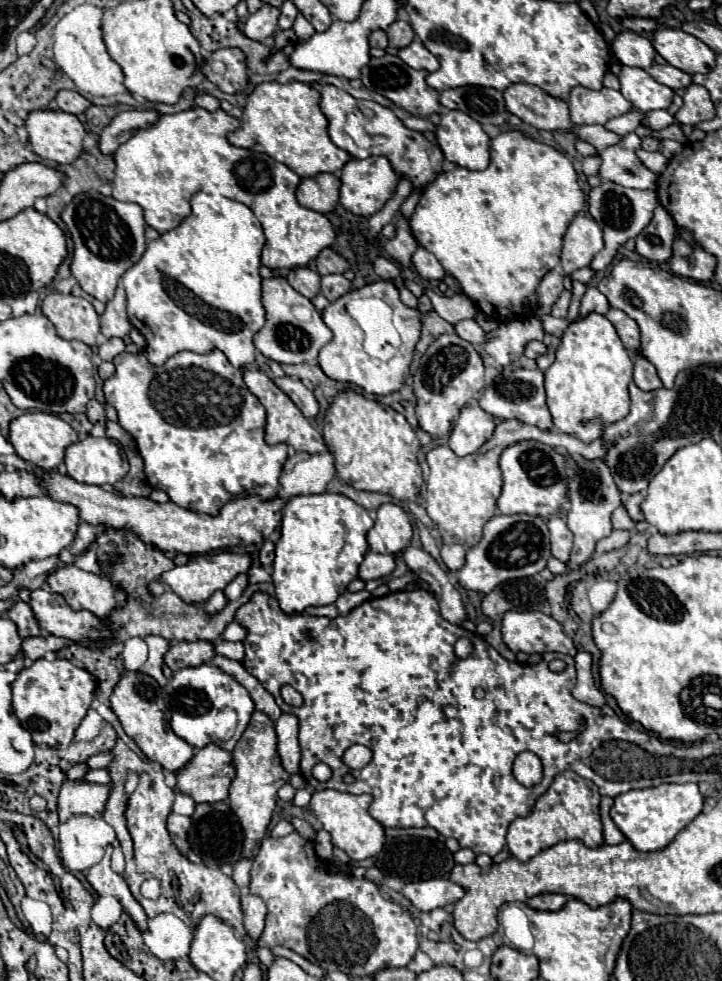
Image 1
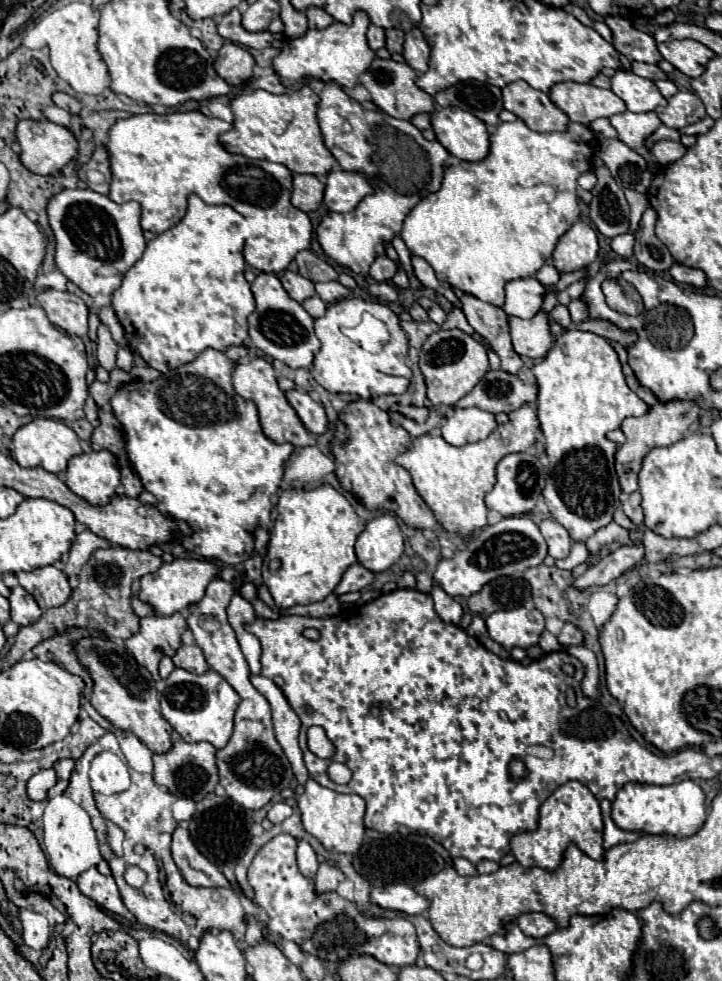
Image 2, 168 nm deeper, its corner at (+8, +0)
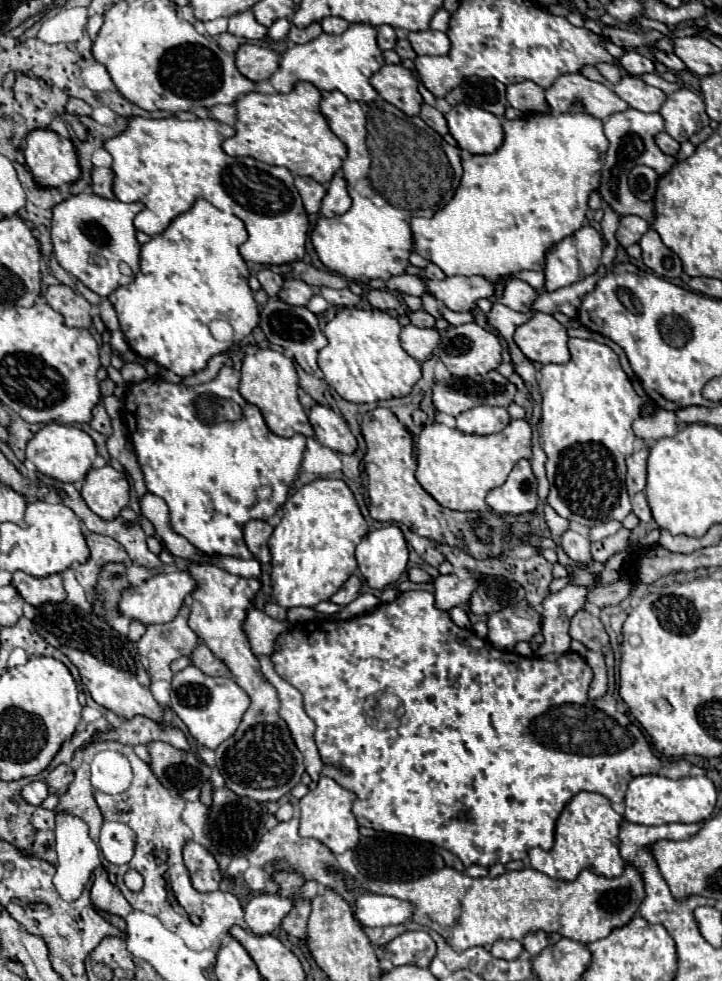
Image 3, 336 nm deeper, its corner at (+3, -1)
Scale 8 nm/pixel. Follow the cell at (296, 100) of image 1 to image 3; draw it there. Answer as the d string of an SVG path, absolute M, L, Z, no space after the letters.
M297 81L293 91L287 95L263 95L251 91L239 97L235 101L235 137L223 143L223 151L233 157L249 155L267 165L285 167L293 175L307 175L319 183L329 183L333 175L341 169L347 157L347 147L329 129L329 123L319 109L319 101L319 89L307 81Z

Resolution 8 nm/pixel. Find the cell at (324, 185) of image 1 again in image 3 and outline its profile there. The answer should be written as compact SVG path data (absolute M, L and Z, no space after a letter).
M295 177L295 187L303 199L305 211L317 213L321 207L321 199L325 197L325 187L311 177Z

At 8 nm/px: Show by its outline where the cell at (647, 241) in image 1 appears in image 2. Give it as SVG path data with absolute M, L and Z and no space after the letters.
M648 208L642 214L640 226L634 234L634 240L636 240L634 242L634 256L648 270L666 272L672 266L674 258L668 252L666 244L658 240L656 232L654 232L654 224L656 224L656 212L654 212L654 208Z

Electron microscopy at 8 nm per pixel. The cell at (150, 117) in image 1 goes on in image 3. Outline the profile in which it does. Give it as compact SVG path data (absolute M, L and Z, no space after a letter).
M95 167L93 173L93 193L105 199L113 199L113 173L107 167Z

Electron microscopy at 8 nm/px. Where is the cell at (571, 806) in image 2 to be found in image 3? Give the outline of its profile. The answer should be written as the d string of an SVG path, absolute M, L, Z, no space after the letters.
M579 793L571 799L571 803L563 809L561 817L557 819L553 849L531 849L529 863L533 869L565 883L575 881L579 873L585 869L607 879L619 877L627 867L627 863L619 855L619 829L623 821L623 815L613 811L611 801L607 797L599 793Z

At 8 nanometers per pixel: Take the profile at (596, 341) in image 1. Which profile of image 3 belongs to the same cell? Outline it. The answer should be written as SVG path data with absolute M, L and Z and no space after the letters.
M569 339L569 351L571 361L567 365L543 365L539 379L539 393L543 399L539 431L543 437L543 451L547 455L545 467L551 485L547 503L557 515L587 527L601 525L609 519L623 521L631 513L631 501L625 487L625 459L635 449L635 433L631 423L641 417L641 409L647 399L633 391L633 385L611 347L589 339Z

